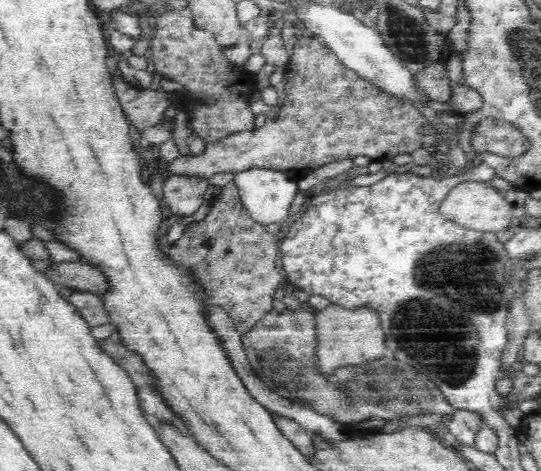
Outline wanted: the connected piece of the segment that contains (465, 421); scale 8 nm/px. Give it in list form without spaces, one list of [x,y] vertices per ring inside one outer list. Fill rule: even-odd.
[[[458,409],[450,417],[447,424],[449,436],[456,444],[476,448],[476,434],[485,425],[485,420],[476,411]]]

